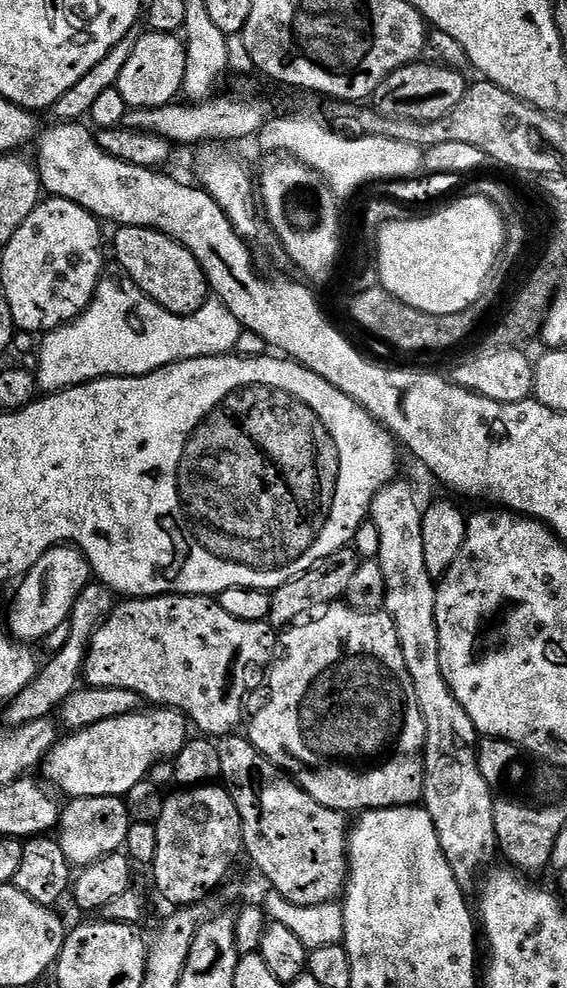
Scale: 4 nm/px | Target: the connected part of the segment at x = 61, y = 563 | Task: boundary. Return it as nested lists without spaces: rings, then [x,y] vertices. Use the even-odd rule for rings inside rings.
[[[61,542],[42,554],[30,571],[23,573],[16,592],[16,601],[12,604],[12,628],[10,632],[17,641],[44,640],[51,632],[56,632],[68,623],[72,612],[72,603],[81,588],[85,588],[93,579],[88,559],[79,548],[68,542]]]

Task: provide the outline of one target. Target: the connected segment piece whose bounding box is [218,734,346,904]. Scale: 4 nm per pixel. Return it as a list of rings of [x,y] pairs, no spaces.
[[[229,734],[223,739],[219,741],[218,744],[218,772],[219,775],[222,777],[224,775],[224,780],[223,783],[227,785],[227,787],[230,789],[232,793],[232,801],[236,803],[236,815],[238,817],[238,828],[239,831],[242,833],[242,840],[244,836],[244,848],[246,851],[248,851],[248,856],[250,859],[252,859],[251,863],[258,869],[262,870],[262,873],[266,874],[266,877],[270,880],[270,882],[273,884],[275,888],[275,892],[278,894],[282,894],[289,900],[289,902],[294,903],[294,904],[327,904],[329,902],[335,901],[337,897],[343,893],[345,887],[346,887],[346,824],[344,828],[344,820],[345,817],[341,815],[341,813],[335,812],[333,808],[327,808],[326,806],[322,806],[318,802],[314,802],[314,798],[310,798],[310,794],[306,794],[304,792],[304,789],[296,783],[295,780],[289,778],[285,773],[281,772],[279,768],[276,767],[275,764],[271,764],[270,761],[267,760],[267,758],[264,757],[262,753],[260,753],[259,750],[255,746],[253,746],[249,741],[240,734]]]

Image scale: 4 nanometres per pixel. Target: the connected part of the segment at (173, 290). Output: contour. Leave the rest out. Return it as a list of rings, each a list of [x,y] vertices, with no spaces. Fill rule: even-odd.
[[[120,226],[115,231],[112,248],[116,251],[116,260],[120,263],[121,270],[125,272],[123,275],[158,306],[162,306],[167,312],[187,314],[195,311],[209,297],[208,279],[204,277],[194,254],[190,254],[186,246],[153,228]]]

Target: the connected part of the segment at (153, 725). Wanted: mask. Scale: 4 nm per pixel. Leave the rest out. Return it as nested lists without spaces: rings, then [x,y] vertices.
[[[152,706],[149,709],[149,712],[137,710],[127,712],[124,716],[106,718],[89,728],[73,731],[68,734],[65,740],[64,737],[57,739],[42,761],[45,776],[43,779],[49,785],[57,784],[65,792],[65,797],[68,798],[78,796],[85,796],[86,798],[98,798],[99,796],[127,797],[128,791],[134,786],[138,786],[138,782],[149,775],[148,771],[152,767],[153,771],[165,758],[175,756],[180,751],[180,747],[188,743],[190,739],[190,733],[188,733],[190,724],[183,712],[177,712],[175,708],[163,706]]]

